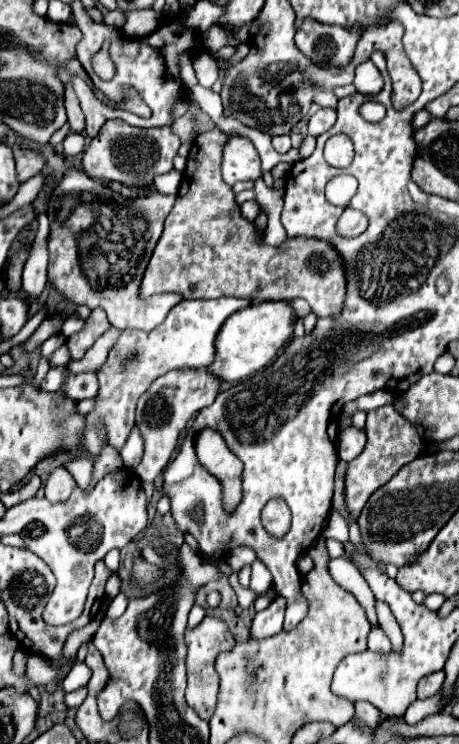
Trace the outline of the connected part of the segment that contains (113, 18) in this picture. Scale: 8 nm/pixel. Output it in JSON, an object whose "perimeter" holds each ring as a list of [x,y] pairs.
{"perimeter":[[[120,10],[104,12],[104,22],[106,22],[108,26],[114,26],[114,28],[122,30],[122,26],[124,26],[124,12],[120,12]]]}

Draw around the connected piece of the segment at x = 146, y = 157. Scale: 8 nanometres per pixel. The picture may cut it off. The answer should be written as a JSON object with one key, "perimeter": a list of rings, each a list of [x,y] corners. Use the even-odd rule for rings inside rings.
{"perimeter":[[[108,120],[96,138],[92,138],[84,152],[84,170],[98,180],[118,180],[126,186],[150,186],[154,176],[170,172],[172,160],[178,154],[180,138],[170,126],[162,128],[136,128],[122,120]]]}

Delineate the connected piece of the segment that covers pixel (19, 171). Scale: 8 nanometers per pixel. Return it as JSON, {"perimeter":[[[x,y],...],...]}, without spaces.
{"perimeter":[[[14,146],[14,158],[16,158],[16,178],[18,182],[26,182],[32,176],[36,176],[44,168],[44,158],[38,152],[32,152],[26,146]]]}

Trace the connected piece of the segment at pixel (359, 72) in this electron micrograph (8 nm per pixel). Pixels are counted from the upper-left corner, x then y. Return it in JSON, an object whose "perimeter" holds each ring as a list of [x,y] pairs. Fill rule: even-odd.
{"perimeter":[[[362,62],[356,68],[354,86],[362,94],[378,94],[382,90],[382,86],[384,86],[384,78],[382,78],[380,70],[372,62]]]}

